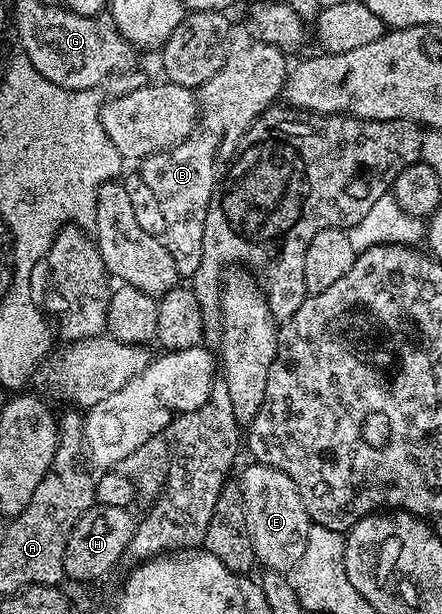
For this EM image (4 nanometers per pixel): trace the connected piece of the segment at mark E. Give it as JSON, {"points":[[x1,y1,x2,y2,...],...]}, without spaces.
{"points":[[249,463,249,468,238,477,240,486,240,497,244,503,244,513,246,514,246,526,250,534,250,542,256,551,257,561,265,569,281,574,291,573,302,562,302,554,306,551,306,538,312,529,312,521,306,514,306,506,302,502,302,494,294,482,282,470,271,468,265,464]]}

